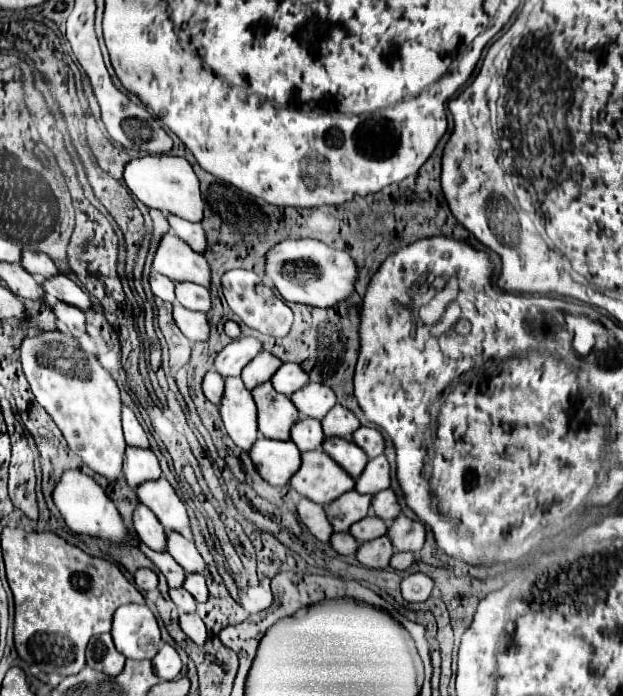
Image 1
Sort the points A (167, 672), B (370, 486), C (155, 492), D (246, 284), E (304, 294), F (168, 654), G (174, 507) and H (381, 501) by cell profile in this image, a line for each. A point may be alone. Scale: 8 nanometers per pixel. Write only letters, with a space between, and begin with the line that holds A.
A F
B
C G
D
E
H

